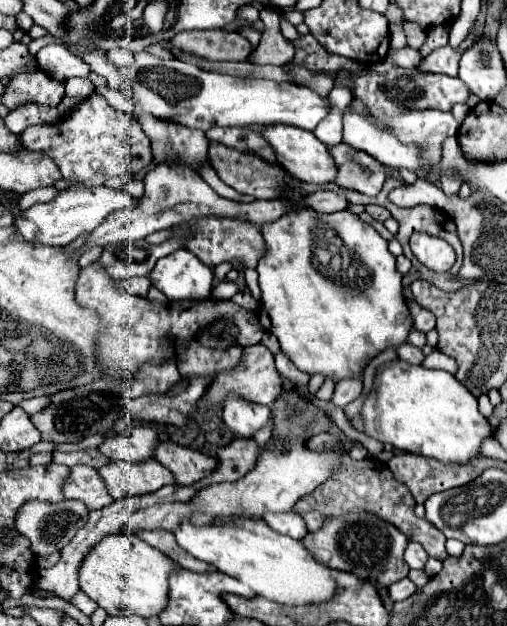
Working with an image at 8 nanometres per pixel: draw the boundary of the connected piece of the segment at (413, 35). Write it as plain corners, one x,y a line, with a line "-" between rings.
405,22
403,24
403,28
405,28
405,36
407,36
407,44
411,46
411,48
421,48
421,44
425,42
425,36
427,36
427,32
423,30
423,28
419,28
417,24
411,24
411,22

